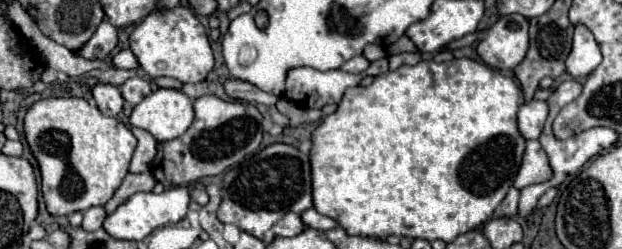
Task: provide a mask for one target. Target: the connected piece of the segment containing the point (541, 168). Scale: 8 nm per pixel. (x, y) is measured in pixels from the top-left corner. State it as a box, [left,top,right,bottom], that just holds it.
[514,140,552,190]

